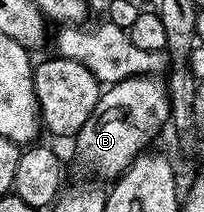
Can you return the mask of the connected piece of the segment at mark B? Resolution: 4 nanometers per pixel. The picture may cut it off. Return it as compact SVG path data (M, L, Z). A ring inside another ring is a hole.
M157 76L133 77L123 79L102 89L101 96L95 111L87 118L87 123L75 135L74 144L77 148L77 156L80 162L93 168L99 175L116 180L121 177L128 166L142 154L145 146L161 130L161 125L170 121L169 98L166 83Z

